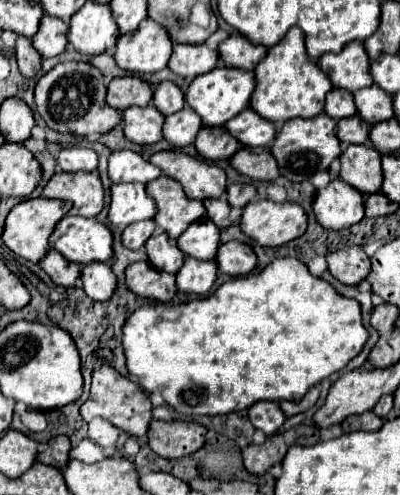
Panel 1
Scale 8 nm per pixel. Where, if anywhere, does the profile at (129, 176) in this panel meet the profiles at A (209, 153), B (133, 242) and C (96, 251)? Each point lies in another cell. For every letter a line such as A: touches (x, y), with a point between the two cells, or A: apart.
A: apart
B: apart
C: apart

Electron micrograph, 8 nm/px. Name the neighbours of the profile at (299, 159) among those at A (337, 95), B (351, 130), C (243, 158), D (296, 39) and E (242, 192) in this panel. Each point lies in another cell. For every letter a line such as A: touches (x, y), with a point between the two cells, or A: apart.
A: touches (330, 116)
B: touches (336, 132)
C: touches (276, 161)
D: touches (302, 117)
E: apart

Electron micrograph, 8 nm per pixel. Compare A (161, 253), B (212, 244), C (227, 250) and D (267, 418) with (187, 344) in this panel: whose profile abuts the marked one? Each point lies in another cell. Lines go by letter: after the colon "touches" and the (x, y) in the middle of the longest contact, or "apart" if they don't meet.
A: apart
B: apart
C: touches (241, 275)
D: touches (262, 400)

